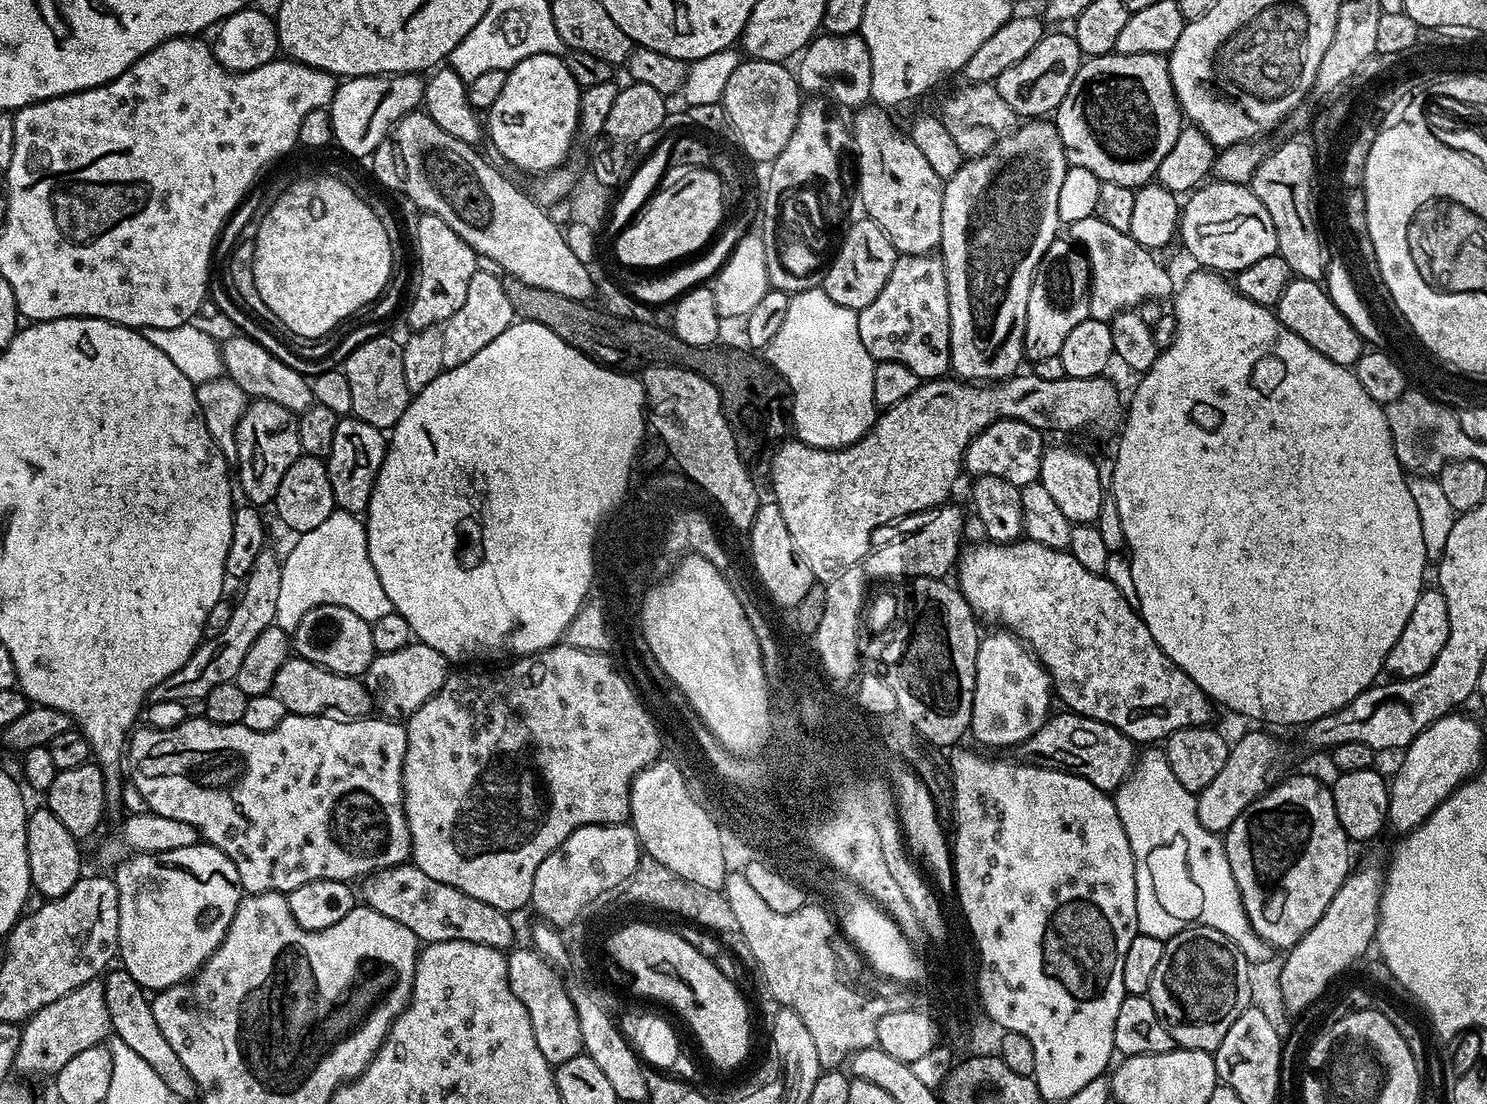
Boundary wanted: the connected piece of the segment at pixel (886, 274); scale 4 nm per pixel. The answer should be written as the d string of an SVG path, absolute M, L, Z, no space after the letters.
M867 218L859 219L852 225L847 225L832 262L828 265L828 273L824 275L822 285L824 292L830 294L830 298L834 298L838 306L857 310L870 306L870 302L874 302L874 298L882 294L882 286L886 286L886 278L890 278L890 270L894 270L898 255L890 238L886 238L882 226Z

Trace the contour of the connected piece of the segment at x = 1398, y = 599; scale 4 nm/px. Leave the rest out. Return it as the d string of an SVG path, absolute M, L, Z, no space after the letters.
M1195 270L1184 280L1184 285L1177 287L1174 292L1174 299L1171 301L1170 312L1176 318L1176 333L1174 334L1173 344L1163 349L1157 355L1154 363L1149 366L1148 371L1139 377L1136 389L1132 392L1132 401L1129 399L1126 404L1126 415L1124 423L1118 433L1120 441L1116 444L1114 452L1113 470L1113 490L1111 496L1117 503L1119 521L1122 522L1122 534L1125 535L1127 551L1132 551L1132 592L1135 607L1140 616L1146 622L1146 630L1154 634L1154 642L1198 686L1205 692L1212 701L1213 705L1229 708L1232 712L1237 712L1240 716L1249 716L1252 720L1265 720L1268 724L1301 724L1307 726L1313 724L1318 718L1326 714L1334 714L1342 710L1358 694L1362 694L1373 684L1377 683L1379 672L1385 671L1384 663L1394 650L1394 642L1398 642L1398 634L1406 627L1406 622L1410 622L1410 614L1414 610L1414 605L1418 603L1418 598L1424 592L1426 581L1424 581L1424 571L1430 567L1430 561L1426 554L1426 546L1422 542L1422 522L1418 519L1418 510L1414 507L1414 498L1410 494L1408 485L1409 477L1404 471L1404 467L1398 462L1398 454L1394 454L1394 446L1390 438L1390 426L1388 425L1387 411L1366 390L1362 390L1362 382L1358 382L1355 371L1351 367L1330 362L1318 350L1311 348L1294 330L1290 330L1281 320L1276 317L1275 311L1269 305L1259 304L1250 298L1246 298L1240 293L1235 283L1227 275L1211 270Z

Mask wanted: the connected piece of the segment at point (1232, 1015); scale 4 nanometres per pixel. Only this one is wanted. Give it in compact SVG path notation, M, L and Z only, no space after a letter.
M1199 922L1193 924L1193 928L1188 928L1189 926L1181 927L1179 932L1174 933L1169 940L1164 941L1162 958L1158 962L1158 967L1154 969L1154 978L1150 978L1150 986L1146 995L1150 1003L1154 1006L1154 1014L1158 1014L1158 1018L1166 1026L1166 1030L1170 1034L1175 1047L1215 1053L1216 1047L1222 1042L1222 1038L1226 1038L1226 1030L1230 1030L1230 1026L1234 1026L1234 1022L1238 1022L1238 1018L1253 1003L1252 984L1248 981L1250 961L1240 953L1238 946L1234 946L1234 942L1230 942L1230 938L1226 938L1226 934L1222 934L1222 930L1214 930L1210 926Z

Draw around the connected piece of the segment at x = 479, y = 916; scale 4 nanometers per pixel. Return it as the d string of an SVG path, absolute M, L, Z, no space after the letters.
M411 862L365 876L358 892L367 907L378 910L378 914L386 914L386 918L394 918L394 922L402 922L402 926L414 930L417 940L424 944L478 942L501 950L513 947L509 913L486 906L486 902L478 902L478 898L470 898L470 894L462 894L462 890L454 890L454 886L446 886L446 882L422 874Z

